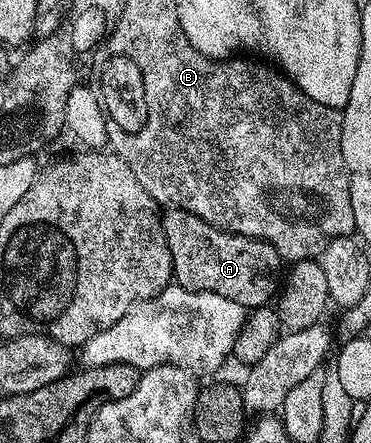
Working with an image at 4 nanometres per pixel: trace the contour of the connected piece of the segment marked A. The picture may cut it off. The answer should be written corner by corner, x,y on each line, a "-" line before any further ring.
167,207
162,229
172,254
173,279
177,287
186,288
189,292
211,292
235,306
246,307
246,310
269,305
275,299
284,272
284,261
268,242
226,232
204,222
196,214
185,212
183,208

